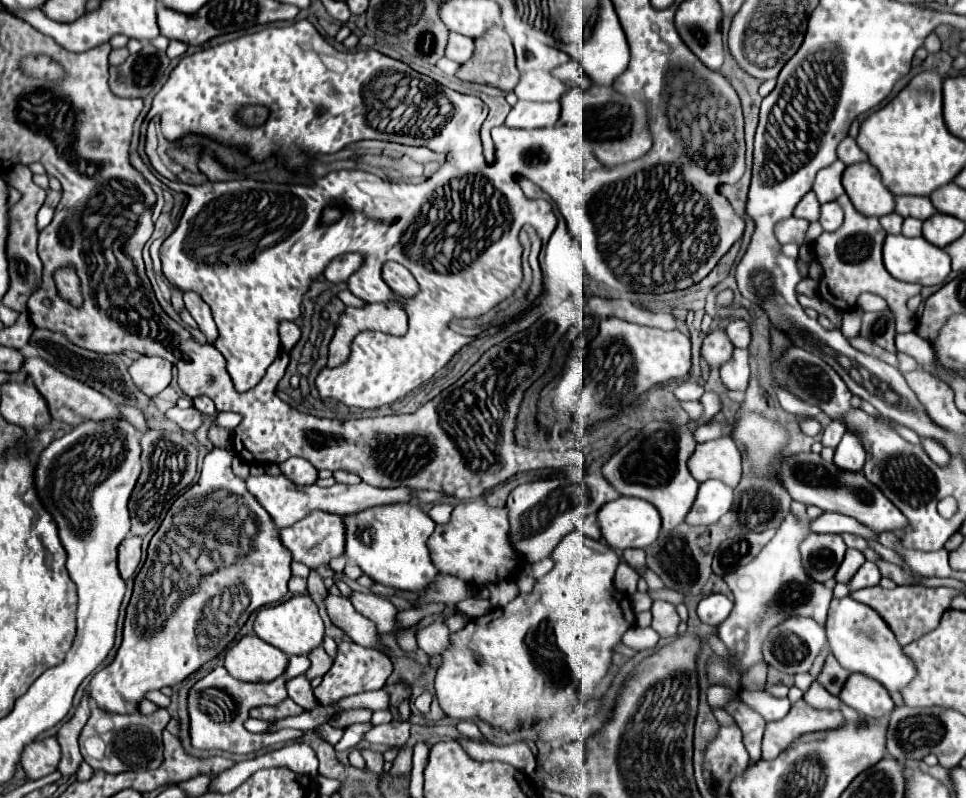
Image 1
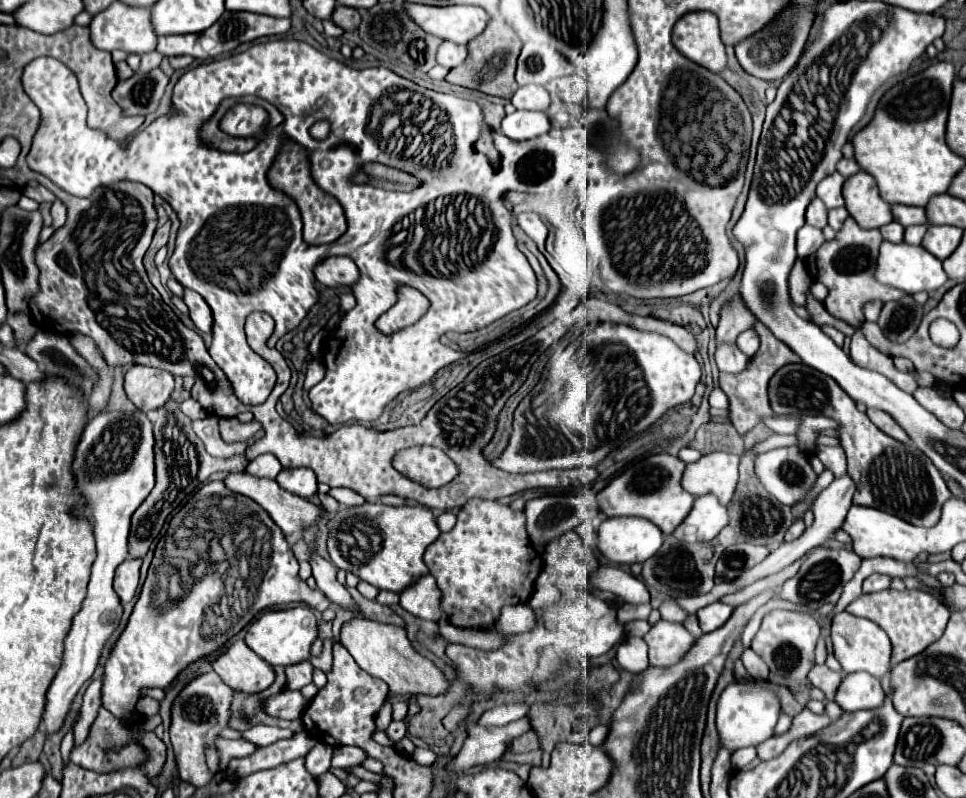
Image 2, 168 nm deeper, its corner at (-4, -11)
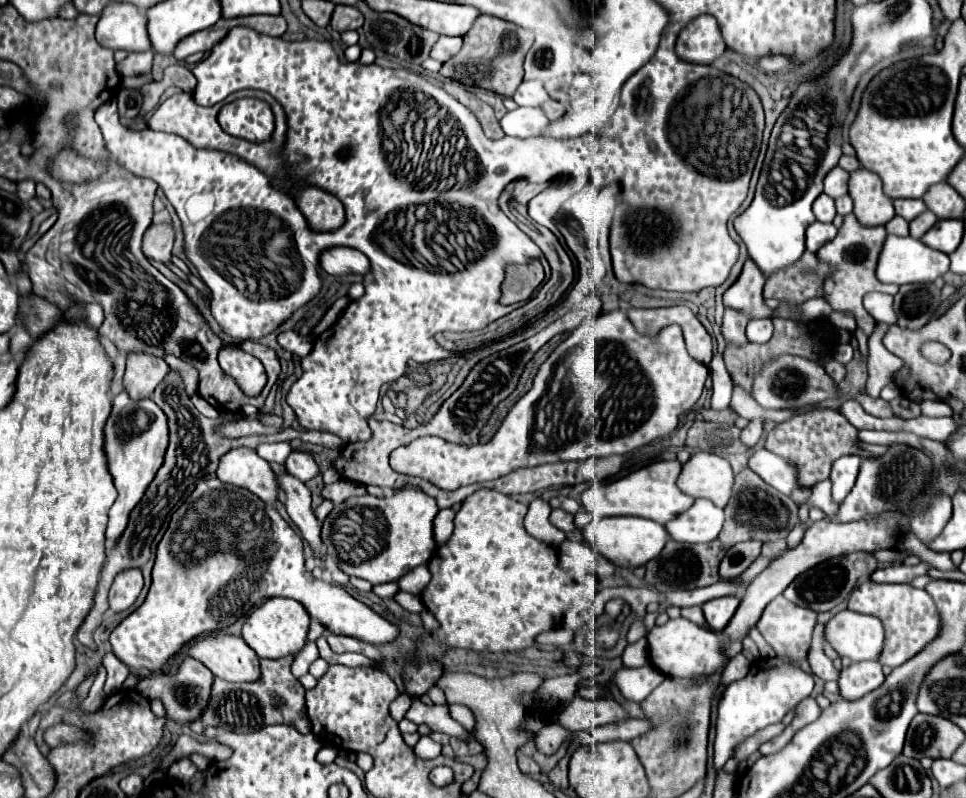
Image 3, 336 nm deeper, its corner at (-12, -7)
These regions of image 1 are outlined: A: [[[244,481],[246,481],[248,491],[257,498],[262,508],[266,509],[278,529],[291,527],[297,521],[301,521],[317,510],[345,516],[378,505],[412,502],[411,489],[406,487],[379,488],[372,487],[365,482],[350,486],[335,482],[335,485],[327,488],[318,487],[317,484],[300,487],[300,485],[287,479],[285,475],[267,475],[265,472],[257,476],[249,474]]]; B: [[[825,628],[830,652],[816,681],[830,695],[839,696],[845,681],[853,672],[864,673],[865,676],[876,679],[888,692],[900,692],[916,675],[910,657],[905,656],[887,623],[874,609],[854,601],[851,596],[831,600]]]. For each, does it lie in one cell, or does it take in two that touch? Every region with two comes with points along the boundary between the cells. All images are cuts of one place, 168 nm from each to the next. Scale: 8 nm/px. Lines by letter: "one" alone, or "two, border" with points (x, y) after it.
A: one
B: two, border (829, 652), (839, 663), (850, 672)

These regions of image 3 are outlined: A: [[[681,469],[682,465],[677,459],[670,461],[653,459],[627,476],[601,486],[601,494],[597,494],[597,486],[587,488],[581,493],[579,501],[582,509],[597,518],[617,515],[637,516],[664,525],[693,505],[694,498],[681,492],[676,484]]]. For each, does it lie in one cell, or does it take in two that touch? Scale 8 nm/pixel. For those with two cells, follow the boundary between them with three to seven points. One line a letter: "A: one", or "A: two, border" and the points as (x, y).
A: one

